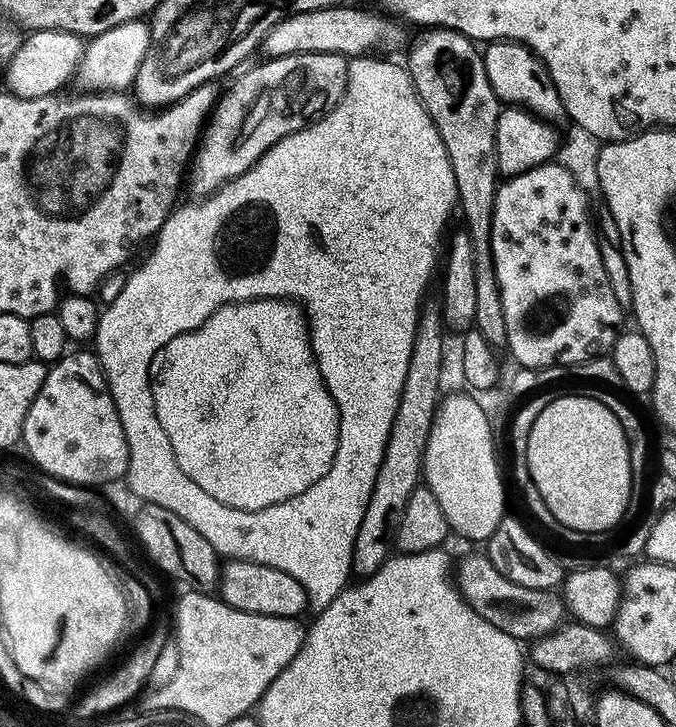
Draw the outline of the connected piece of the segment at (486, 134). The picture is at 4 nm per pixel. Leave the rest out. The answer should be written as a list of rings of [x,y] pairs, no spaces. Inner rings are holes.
[[[429,27],[409,47],[408,76],[439,132],[454,170],[457,203],[464,216],[464,230],[471,242],[474,259],[474,286],[477,287],[475,329],[497,352],[508,347],[505,316],[502,314],[500,287],[494,270],[492,222],[494,198],[499,187],[494,134],[500,117],[501,101],[486,76],[484,57],[468,36],[449,28]]]

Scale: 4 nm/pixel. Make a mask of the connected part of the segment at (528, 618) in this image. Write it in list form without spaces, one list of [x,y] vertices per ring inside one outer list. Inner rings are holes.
[[[484,554],[462,557],[460,565],[454,568],[454,583],[464,597],[464,603],[470,605],[482,619],[521,642],[532,642],[548,635],[560,627],[566,616],[564,601],[555,591],[534,590],[530,586],[510,582],[506,574],[494,570],[494,562],[490,562]]]

